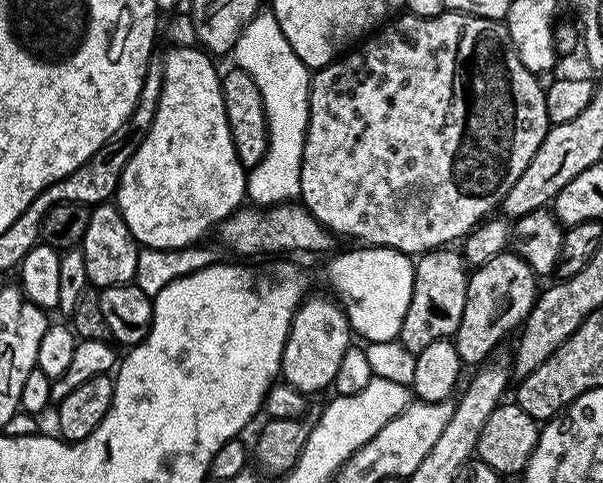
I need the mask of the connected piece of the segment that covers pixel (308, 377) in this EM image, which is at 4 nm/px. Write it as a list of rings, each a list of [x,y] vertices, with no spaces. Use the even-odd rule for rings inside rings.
[[[330,296],[307,297],[294,313],[294,319],[290,321],[288,340],[282,353],[281,381],[307,396],[318,394],[321,390],[329,391],[336,380],[340,360],[351,344],[350,322],[337,301]]]

